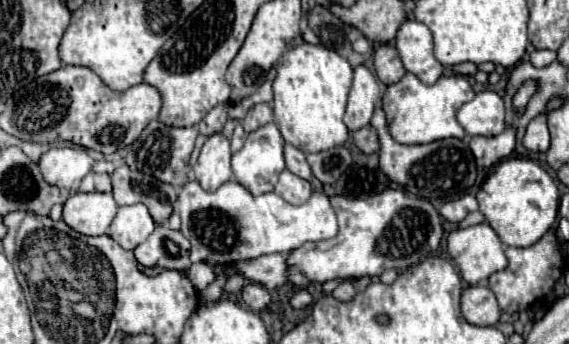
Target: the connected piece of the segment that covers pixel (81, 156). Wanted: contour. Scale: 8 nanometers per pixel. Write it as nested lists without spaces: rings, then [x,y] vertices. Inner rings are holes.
[[[51,148],[39,160],[43,178],[59,188],[75,188],[93,166],[93,158],[85,148]]]

